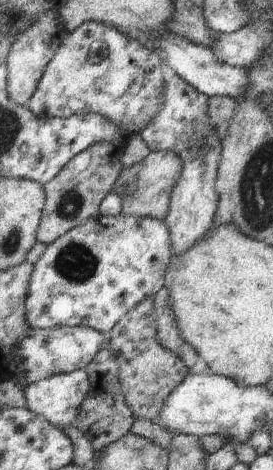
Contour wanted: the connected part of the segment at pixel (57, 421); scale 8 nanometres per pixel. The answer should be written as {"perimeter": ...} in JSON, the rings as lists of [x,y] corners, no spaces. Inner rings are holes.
{"perimeter":[[[87,369],[77,370],[69,374],[55,375],[47,377],[35,384],[25,387],[25,394],[29,410],[35,415],[42,416],[55,427],[75,427],[79,423],[79,411],[82,410],[83,403],[86,402],[87,395],[91,391],[91,375]]]}

